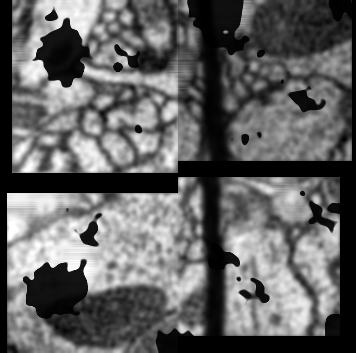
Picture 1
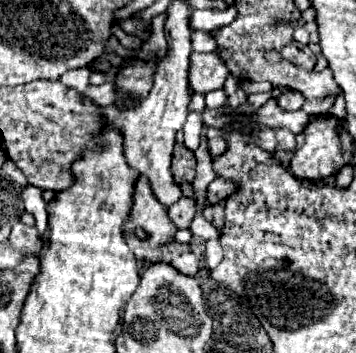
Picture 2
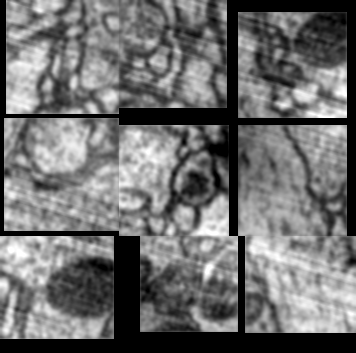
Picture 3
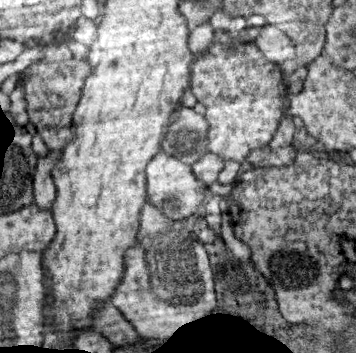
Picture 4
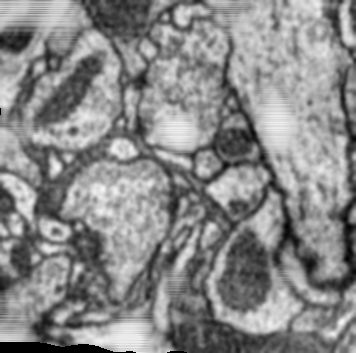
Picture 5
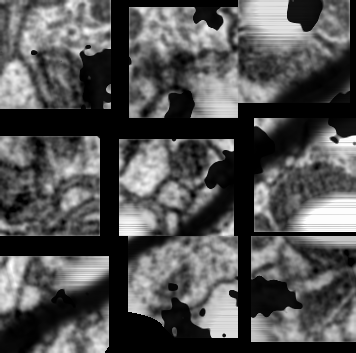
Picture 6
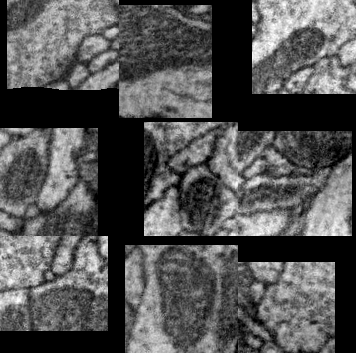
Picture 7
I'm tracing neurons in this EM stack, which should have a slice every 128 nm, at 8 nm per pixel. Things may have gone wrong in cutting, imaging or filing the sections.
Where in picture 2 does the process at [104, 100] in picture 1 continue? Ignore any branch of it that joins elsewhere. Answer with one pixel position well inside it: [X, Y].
[292, 101]

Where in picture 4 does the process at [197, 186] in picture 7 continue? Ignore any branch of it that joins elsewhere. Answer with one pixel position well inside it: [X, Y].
[187, 141]

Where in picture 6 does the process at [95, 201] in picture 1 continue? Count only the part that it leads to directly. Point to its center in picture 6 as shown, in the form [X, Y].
[186, 255]

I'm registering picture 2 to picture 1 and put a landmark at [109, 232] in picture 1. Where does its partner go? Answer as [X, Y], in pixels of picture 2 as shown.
[294, 215]

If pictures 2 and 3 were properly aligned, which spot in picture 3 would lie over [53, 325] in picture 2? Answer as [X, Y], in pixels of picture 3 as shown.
[330, 310]

